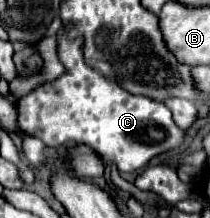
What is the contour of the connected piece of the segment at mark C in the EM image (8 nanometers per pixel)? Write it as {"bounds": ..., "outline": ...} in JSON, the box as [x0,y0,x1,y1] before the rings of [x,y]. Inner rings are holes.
{"bounds":[18,30,184,172],"outline":[[[62,30],[58,32],[58,56],[66,66],[64,76],[38,86],[28,96],[20,98],[18,124],[24,132],[50,146],[68,140],[82,142],[94,148],[106,166],[114,162],[118,172],[144,170],[154,156],[174,150],[184,142],[184,130],[176,126],[166,106],[158,106],[156,102],[150,102],[150,98],[126,94],[126,90],[114,82],[106,82],[106,78],[82,62],[78,42],[62,42]]]}

